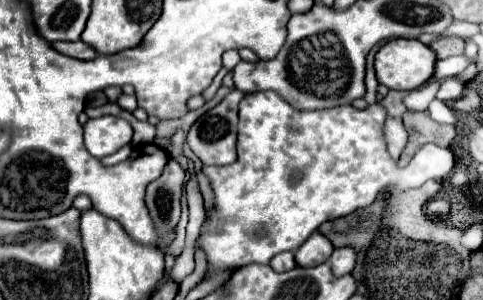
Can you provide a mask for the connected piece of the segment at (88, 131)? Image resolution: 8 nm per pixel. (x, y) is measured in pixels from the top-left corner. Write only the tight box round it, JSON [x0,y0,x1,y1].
[84,116,132,158]

